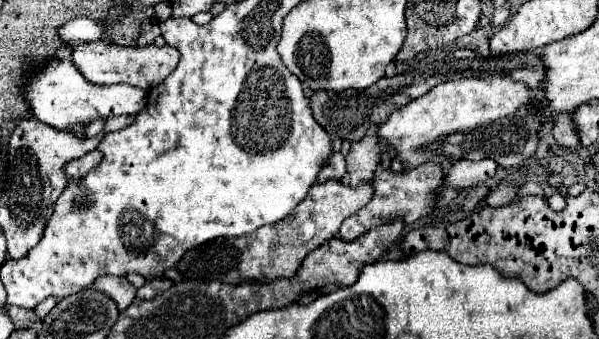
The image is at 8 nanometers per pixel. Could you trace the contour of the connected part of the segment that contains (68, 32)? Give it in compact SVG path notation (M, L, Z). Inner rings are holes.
M80 17L80 19L72 19L70 23L62 25L60 33L62 33L64 43L78 45L78 43L94 41L94 39L104 39L104 25L90 21L86 17Z

